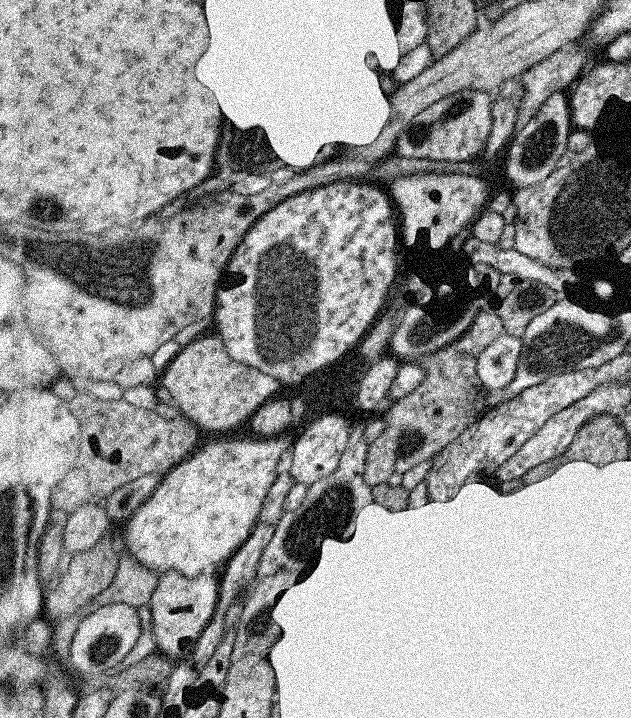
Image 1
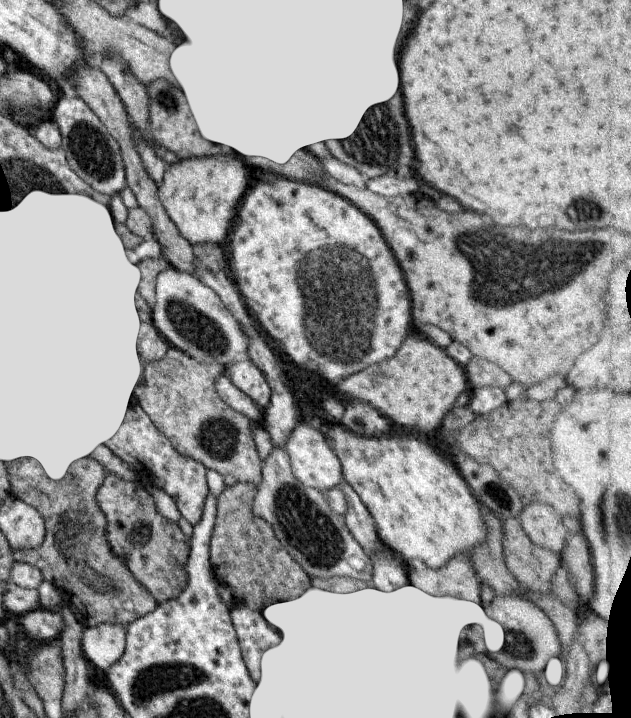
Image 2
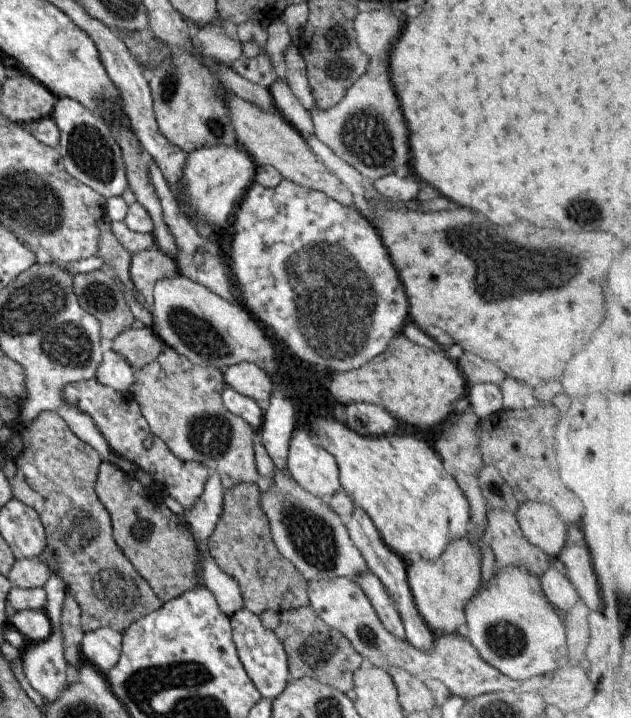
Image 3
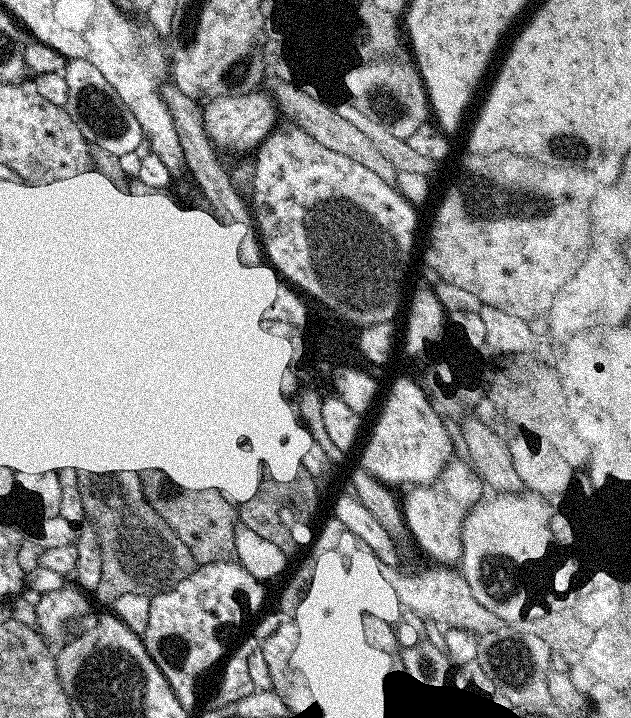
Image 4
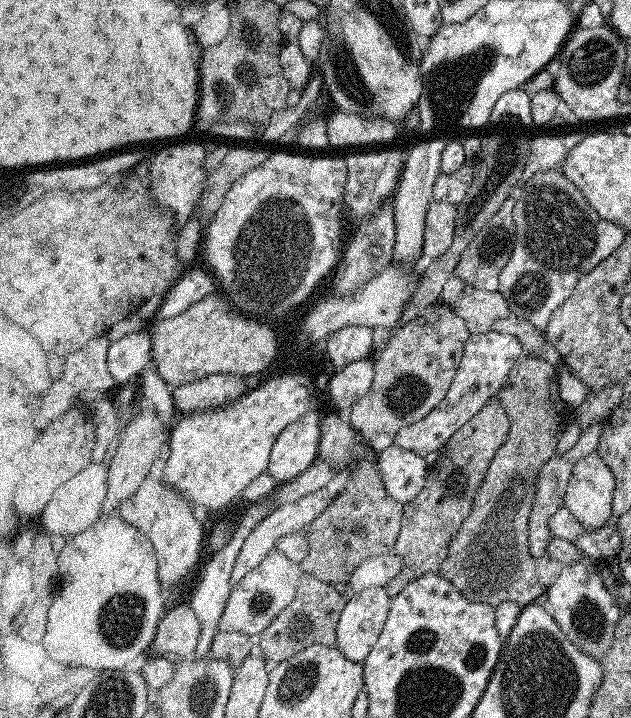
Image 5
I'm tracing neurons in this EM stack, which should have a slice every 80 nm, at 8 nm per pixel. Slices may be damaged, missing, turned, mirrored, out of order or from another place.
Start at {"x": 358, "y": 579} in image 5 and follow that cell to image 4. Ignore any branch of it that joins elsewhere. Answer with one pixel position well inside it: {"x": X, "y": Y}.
{"x": 262, "y": 560}

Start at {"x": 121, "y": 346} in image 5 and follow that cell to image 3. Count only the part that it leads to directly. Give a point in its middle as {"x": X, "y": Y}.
{"x": 485, "y": 400}

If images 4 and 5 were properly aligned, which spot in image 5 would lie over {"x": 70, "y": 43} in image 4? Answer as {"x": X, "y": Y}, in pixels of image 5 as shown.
{"x": 520, "y": 64}

